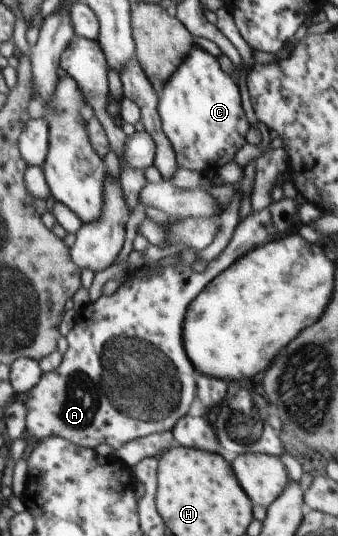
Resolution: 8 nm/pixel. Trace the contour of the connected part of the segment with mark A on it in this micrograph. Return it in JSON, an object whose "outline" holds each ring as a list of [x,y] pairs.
{"outline":[[[289,192],[276,204],[239,220],[228,246],[210,260],[204,272],[160,264],[158,274],[150,278],[134,274],[114,294],[102,295],[78,312],[74,328],[66,335],[68,350],[60,366],[44,372],[38,384],[26,392],[24,436],[40,441],[60,437],[90,449],[104,443],[120,449],[130,440],[172,430],[188,414],[197,390],[197,374],[184,350],[188,306],[240,256],[288,232],[298,210],[292,198]]]}

